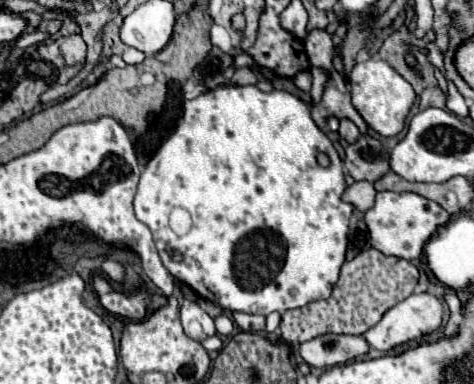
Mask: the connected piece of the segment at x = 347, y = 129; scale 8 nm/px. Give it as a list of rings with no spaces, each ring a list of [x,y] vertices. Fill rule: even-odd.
[[[340,120],[340,136],[346,140],[346,142],[356,142],[358,136],[360,136],[360,130],[356,128],[356,124],[352,120]]]

